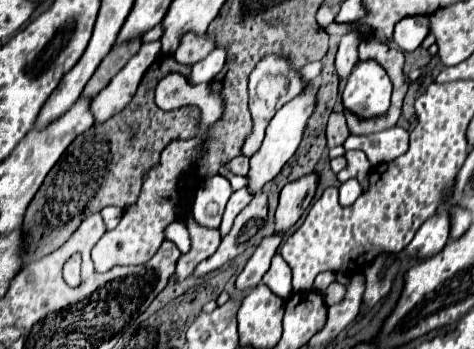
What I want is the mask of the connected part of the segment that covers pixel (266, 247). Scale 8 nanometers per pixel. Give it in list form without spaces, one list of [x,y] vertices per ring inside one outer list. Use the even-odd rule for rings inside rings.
[[[272,234],[260,242],[260,246],[254,250],[254,254],[246,262],[244,270],[236,278],[238,290],[252,290],[254,286],[260,284],[264,272],[270,268],[270,260],[276,254],[280,242],[282,242],[282,234]]]

